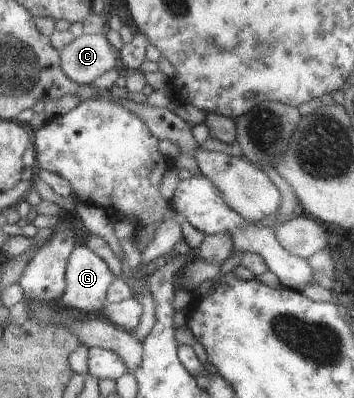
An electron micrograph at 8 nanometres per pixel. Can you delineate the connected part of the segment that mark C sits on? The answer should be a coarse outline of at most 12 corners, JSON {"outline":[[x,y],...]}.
{"outline":[[103,31],[80,34],[59,53],[63,74],[89,84],[118,67]]}

